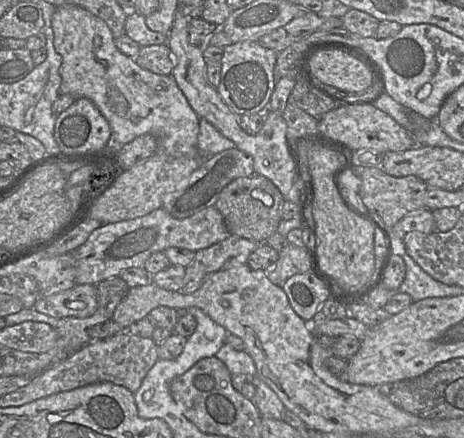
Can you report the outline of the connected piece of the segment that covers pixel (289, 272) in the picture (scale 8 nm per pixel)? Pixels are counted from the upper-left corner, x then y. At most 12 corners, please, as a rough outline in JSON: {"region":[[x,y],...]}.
{"region":[[289,243],[265,271],[283,287],[295,274],[313,274],[308,248]]}

